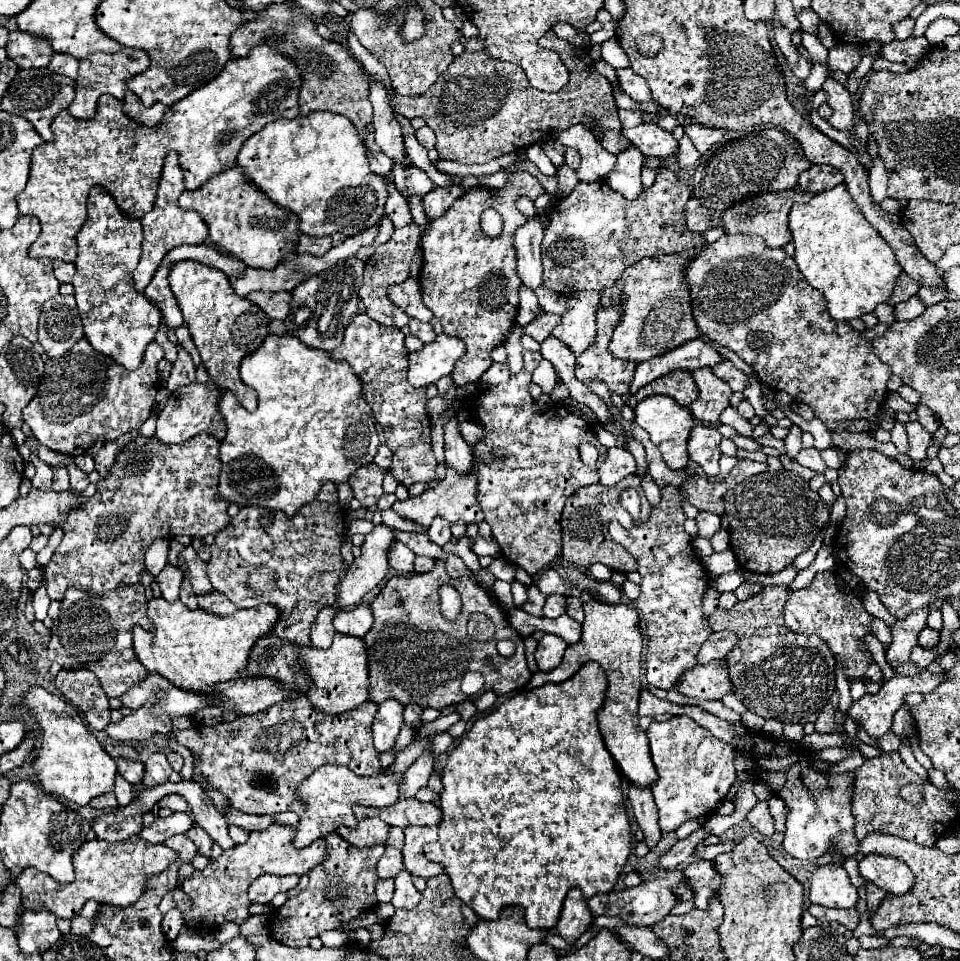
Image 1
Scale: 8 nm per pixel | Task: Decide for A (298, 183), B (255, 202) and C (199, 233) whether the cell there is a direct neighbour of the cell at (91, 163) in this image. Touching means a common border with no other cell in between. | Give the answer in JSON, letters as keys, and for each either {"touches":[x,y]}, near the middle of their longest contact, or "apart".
{"A":{"touches":[259,131]},"B":{"touches":[210,178]},"C":{"touches":[161,175]}}

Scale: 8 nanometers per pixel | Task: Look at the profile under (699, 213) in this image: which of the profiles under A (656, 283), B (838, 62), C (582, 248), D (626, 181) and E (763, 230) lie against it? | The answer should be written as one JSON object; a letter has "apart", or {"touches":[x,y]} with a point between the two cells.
{"A":"apart","B":"apart","C":{"touches":[685,219]},"D":"apart","E":{"touches":[722,220]}}

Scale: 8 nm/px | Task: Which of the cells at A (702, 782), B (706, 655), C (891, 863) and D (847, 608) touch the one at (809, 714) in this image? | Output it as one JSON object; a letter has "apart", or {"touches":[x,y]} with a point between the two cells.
{"A":"apart","B":{"touches":[734,633]},"C":"apart","D":{"touches":[804,633]}}

